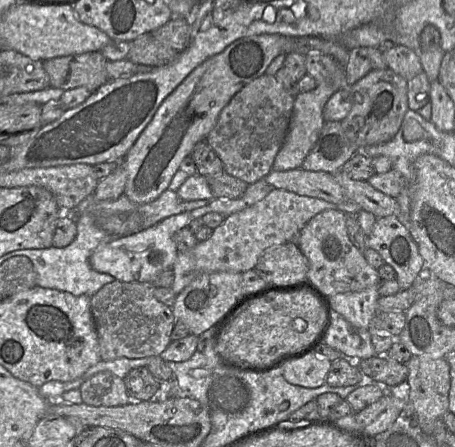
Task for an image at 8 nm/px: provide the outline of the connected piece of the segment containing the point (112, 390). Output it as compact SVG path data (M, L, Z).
M109 371L96 373L84 380L79 391L82 403L89 406L115 407L133 402L124 380Z

